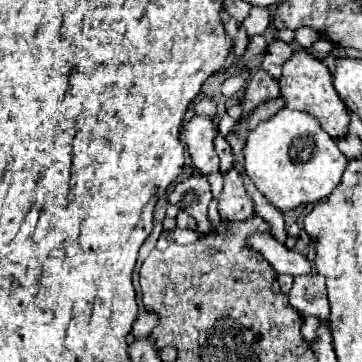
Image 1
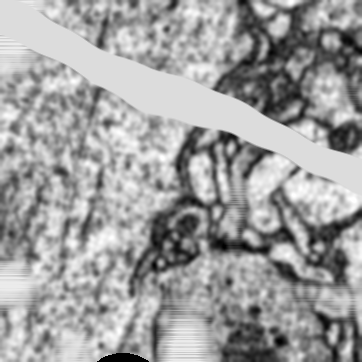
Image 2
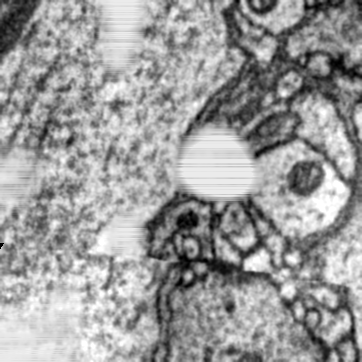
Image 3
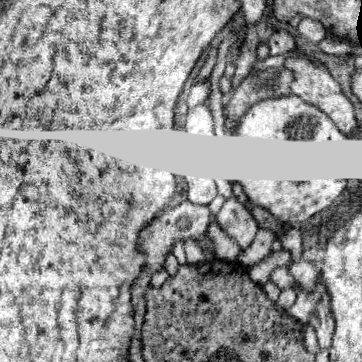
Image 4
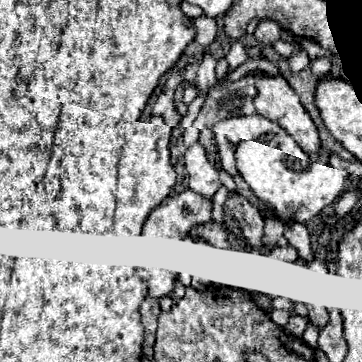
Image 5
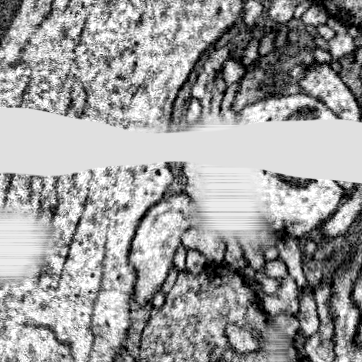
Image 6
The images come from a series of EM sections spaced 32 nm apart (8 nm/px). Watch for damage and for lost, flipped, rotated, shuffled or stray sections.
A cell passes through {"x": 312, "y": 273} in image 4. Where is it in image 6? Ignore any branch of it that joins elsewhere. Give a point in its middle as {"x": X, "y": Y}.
{"x": 308, "y": 321}

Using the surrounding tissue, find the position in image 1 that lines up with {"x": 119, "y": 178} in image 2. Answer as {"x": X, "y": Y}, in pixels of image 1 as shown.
{"x": 117, "y": 154}

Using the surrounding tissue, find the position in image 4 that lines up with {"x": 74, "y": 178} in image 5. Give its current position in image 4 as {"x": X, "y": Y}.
{"x": 74, "y": 160}

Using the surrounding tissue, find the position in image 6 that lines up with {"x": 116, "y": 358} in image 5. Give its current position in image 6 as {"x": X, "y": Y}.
{"x": 102, "y": 345}

